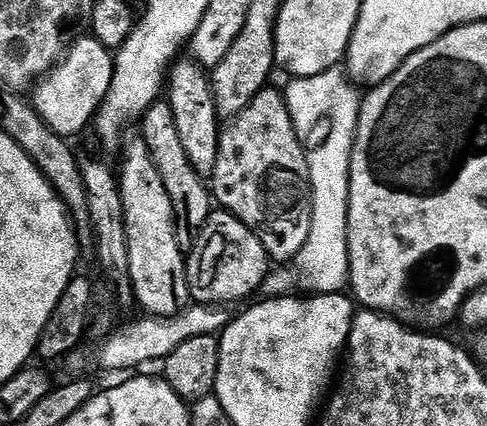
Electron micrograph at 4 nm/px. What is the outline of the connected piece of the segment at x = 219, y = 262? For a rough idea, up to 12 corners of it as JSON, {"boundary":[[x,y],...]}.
{"boundary":[[211,210],[187,256],[191,300],[257,294],[272,262],[246,224]]}

